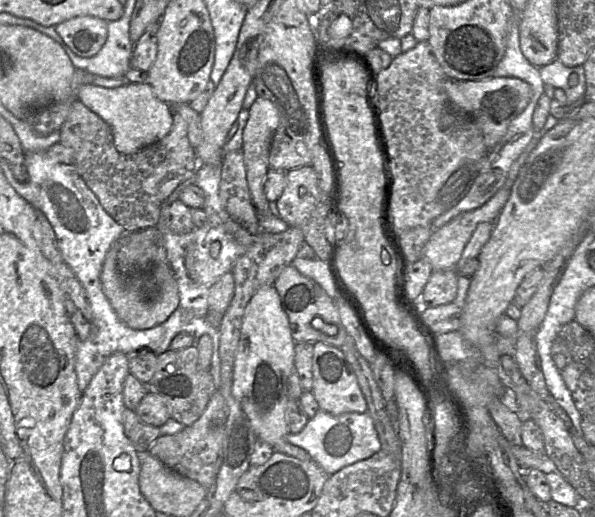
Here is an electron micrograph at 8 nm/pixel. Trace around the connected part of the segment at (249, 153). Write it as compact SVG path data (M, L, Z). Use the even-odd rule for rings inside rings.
M257 97L248 109L249 117L242 134L242 152L246 179L252 202L257 212L270 212L269 201L264 194L264 183L268 173L268 159L272 138L278 128L280 117L277 107L268 99Z

